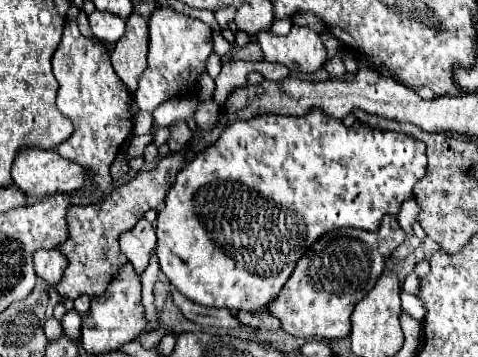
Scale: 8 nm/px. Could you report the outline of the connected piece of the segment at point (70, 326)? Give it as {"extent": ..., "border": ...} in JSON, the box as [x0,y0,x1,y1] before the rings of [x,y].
{"extent":[62,310,82,339],"border":[[[76,310],[66,311],[66,315],[62,317],[64,335],[68,335],[70,339],[78,339],[80,337],[80,325],[82,325],[82,318]]]}

